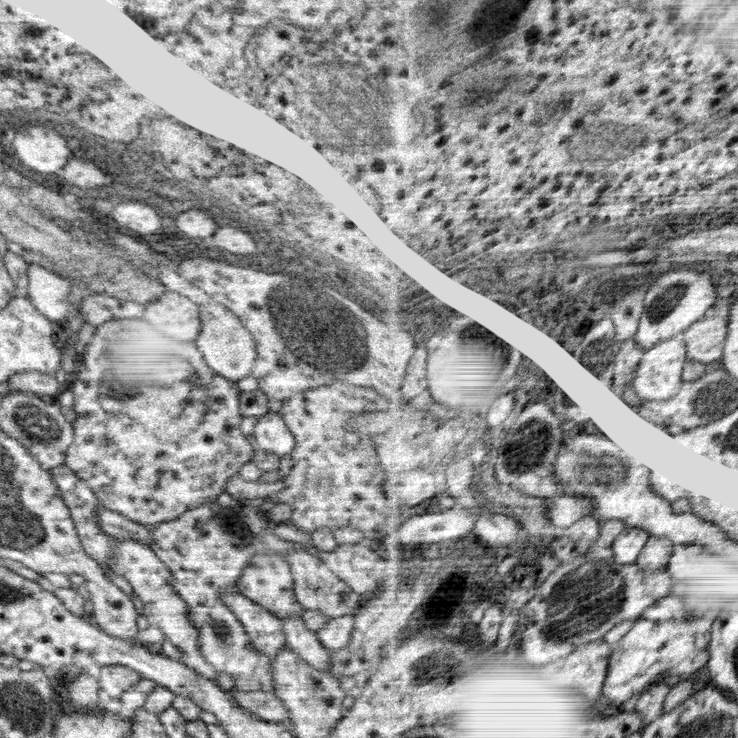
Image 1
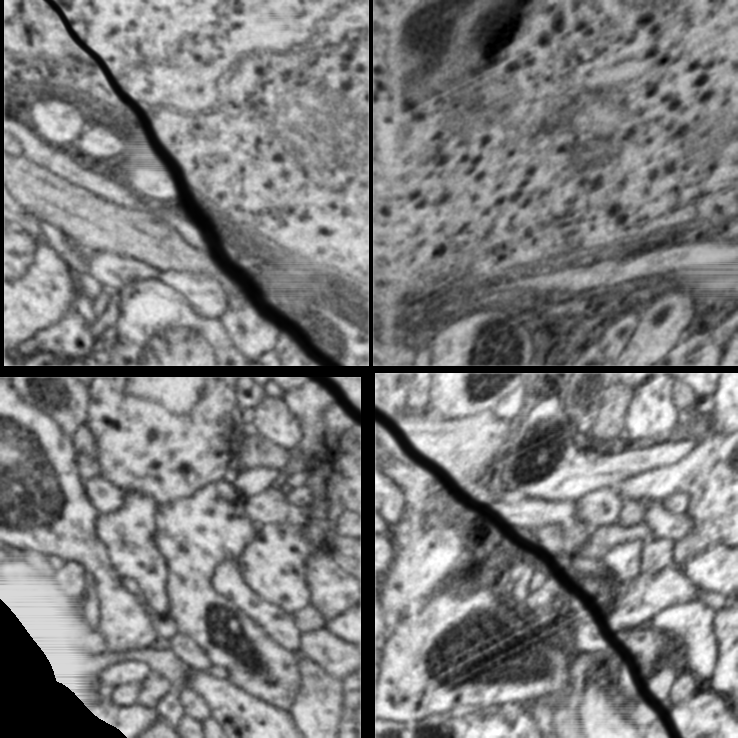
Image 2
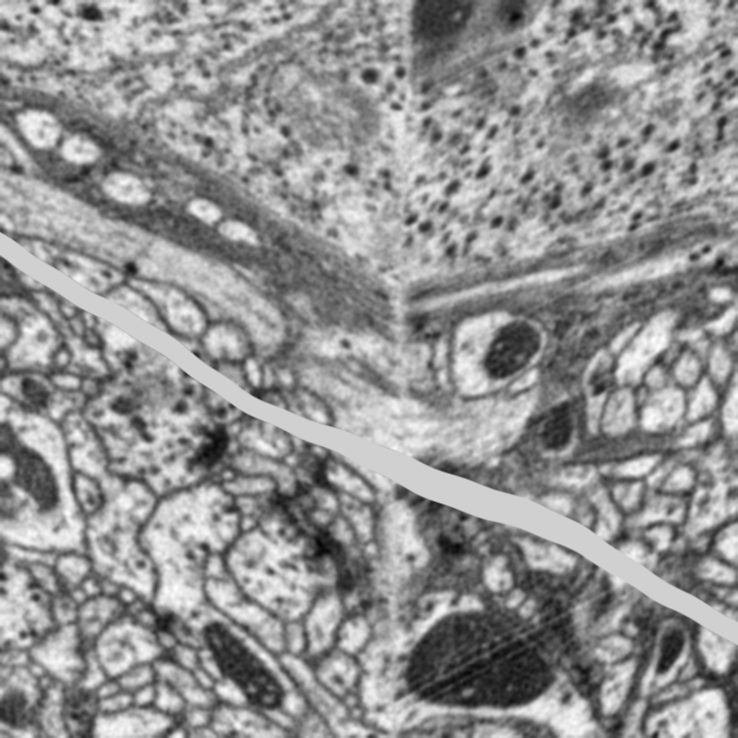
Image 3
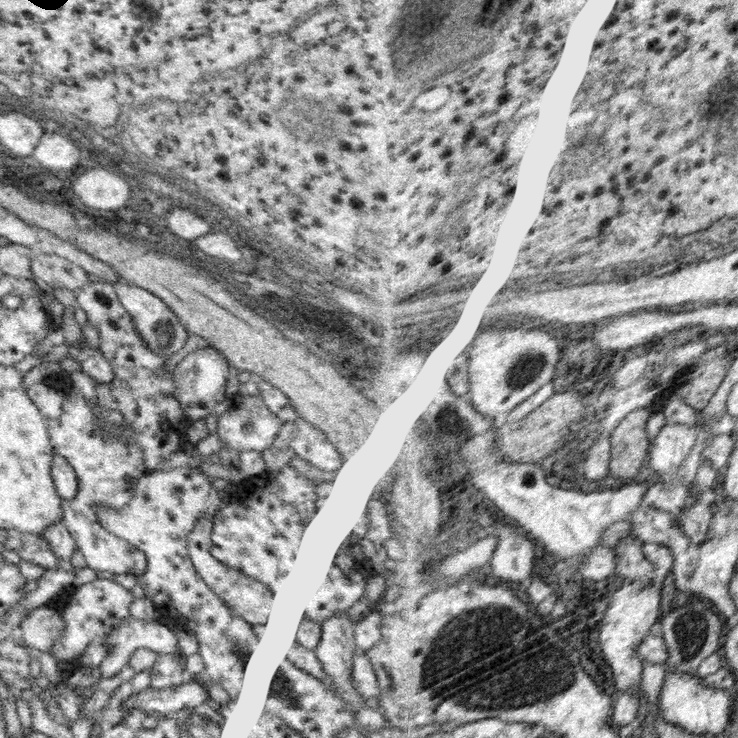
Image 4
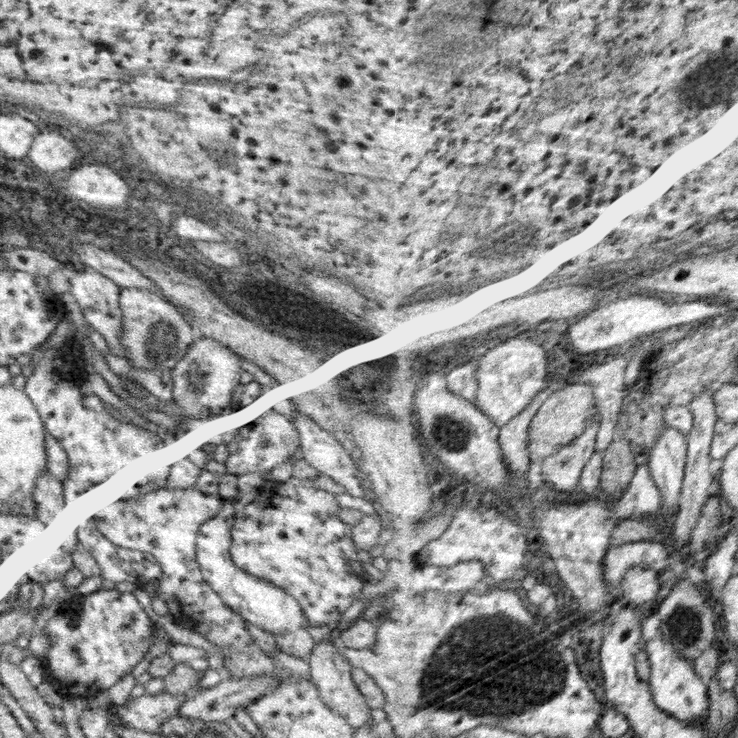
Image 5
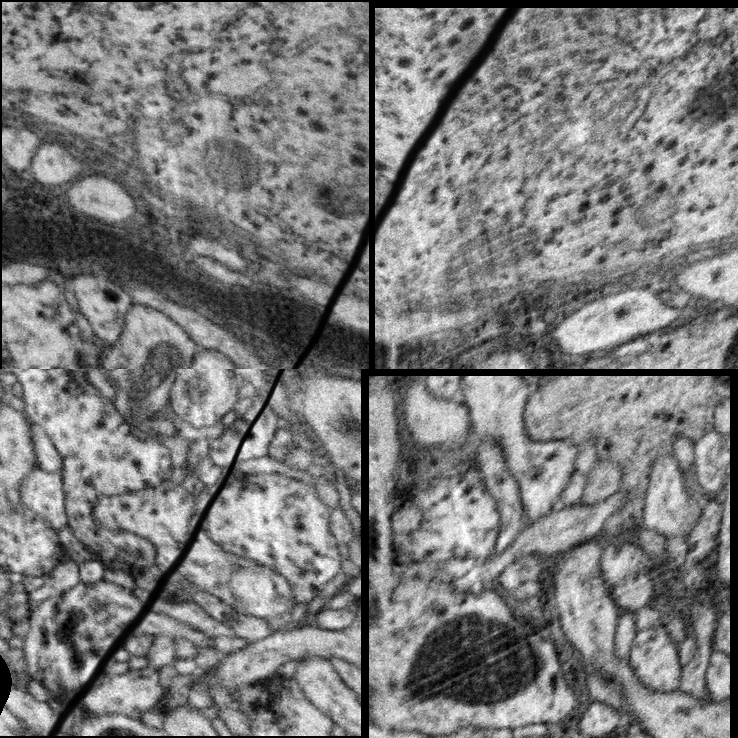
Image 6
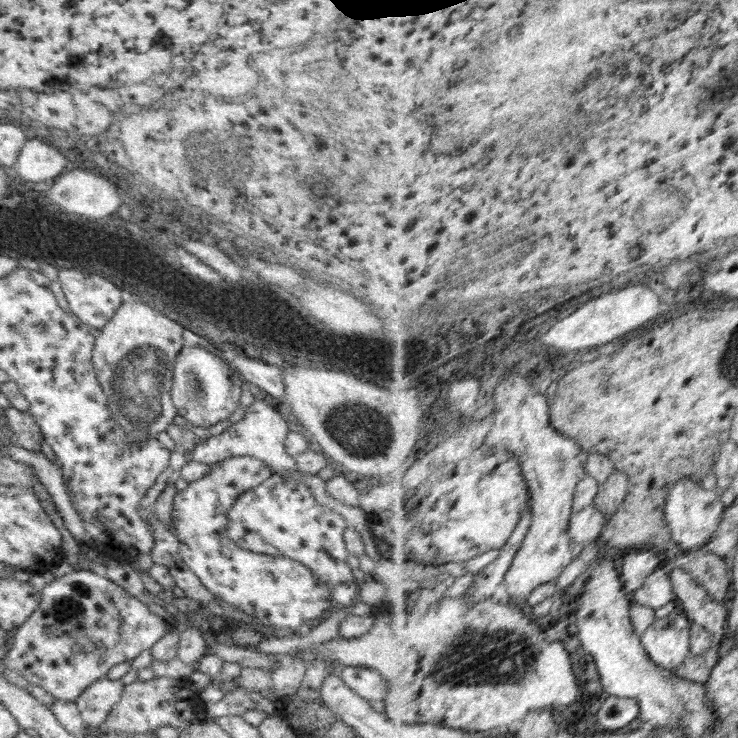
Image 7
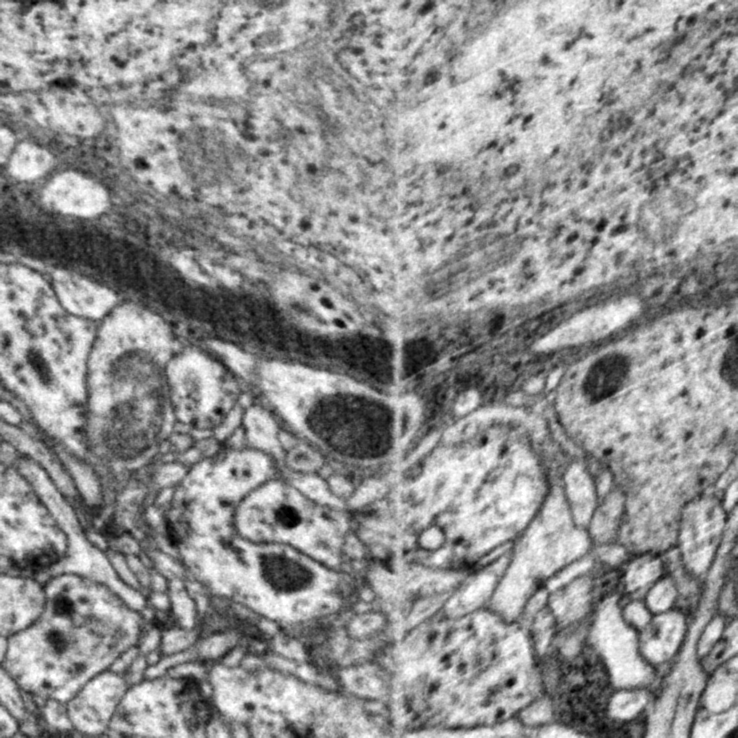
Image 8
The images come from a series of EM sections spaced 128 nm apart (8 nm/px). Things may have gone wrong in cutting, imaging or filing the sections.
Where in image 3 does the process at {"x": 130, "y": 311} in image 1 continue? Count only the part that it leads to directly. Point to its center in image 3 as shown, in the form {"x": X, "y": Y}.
{"x": 90, "y": 277}

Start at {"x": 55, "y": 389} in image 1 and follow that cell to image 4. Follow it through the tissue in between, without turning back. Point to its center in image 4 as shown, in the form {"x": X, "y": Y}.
{"x": 11, "y": 335}

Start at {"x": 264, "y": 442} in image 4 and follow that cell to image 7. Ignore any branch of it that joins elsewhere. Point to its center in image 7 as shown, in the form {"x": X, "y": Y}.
{"x": 262, "y": 434}

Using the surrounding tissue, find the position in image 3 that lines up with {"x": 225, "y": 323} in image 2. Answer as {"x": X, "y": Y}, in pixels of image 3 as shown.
{"x": 209, "y": 333}

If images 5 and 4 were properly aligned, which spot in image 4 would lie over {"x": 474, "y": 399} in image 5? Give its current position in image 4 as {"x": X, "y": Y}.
{"x": 479, "y": 396}

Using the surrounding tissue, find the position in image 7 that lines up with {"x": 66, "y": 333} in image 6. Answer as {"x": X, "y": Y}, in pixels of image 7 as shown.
{"x": 58, "y": 328}

